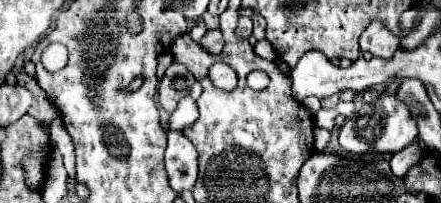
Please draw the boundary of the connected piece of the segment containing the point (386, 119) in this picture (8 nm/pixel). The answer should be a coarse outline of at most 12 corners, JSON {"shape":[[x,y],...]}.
{"shape":[[396,93],[364,103],[340,129],[350,155],[398,153],[418,139]]}

